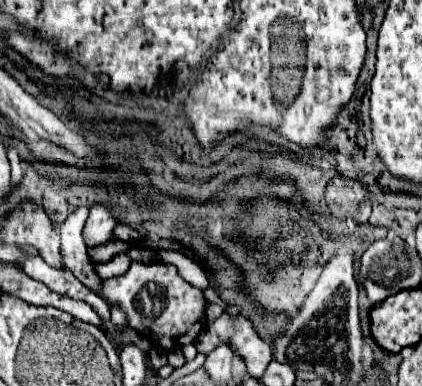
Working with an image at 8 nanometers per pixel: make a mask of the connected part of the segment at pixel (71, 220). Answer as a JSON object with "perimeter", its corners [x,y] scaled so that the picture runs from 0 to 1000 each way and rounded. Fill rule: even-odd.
{"perimeter":[[[194,539],[161,560],[161,570],[142,585],[142,622],[147,622],[147,674],[152,694],[161,694],[199,741],[209,741],[223,756],[237,756],[232,736],[237,720],[223,705],[218,674],[204,658],[204,632],[194,622],[194,591],[209,560],[209,539]]]}

